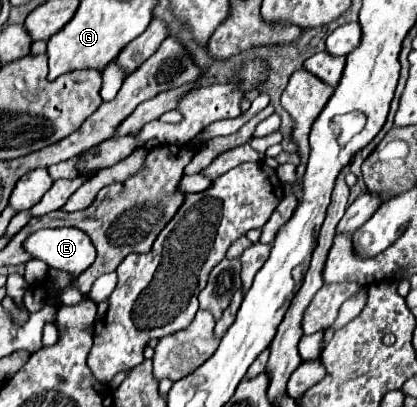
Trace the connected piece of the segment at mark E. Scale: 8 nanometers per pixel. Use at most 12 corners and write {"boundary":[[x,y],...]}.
{"boundary":[[45,228],[25,242],[49,268],[79,276],[95,246],[79,228]]}

